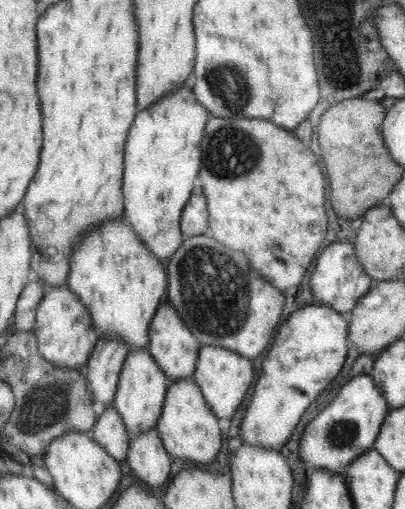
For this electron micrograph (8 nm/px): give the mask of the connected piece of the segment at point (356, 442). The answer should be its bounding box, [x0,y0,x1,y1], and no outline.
[298,371,389,478]

